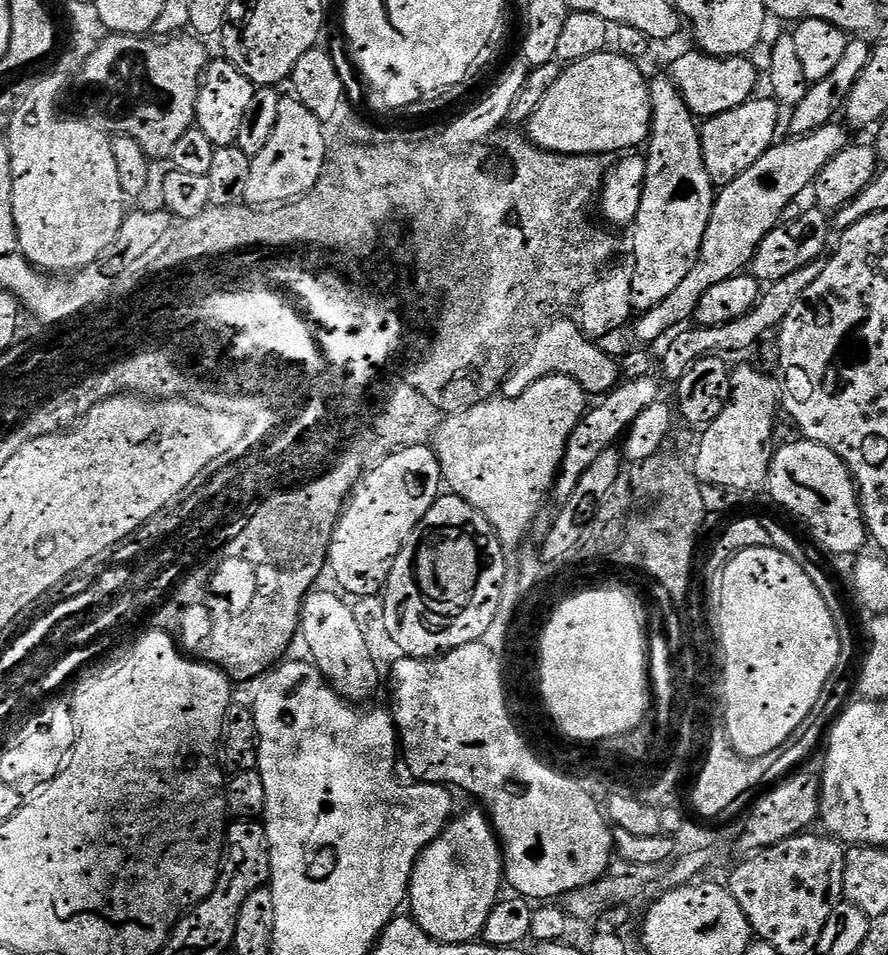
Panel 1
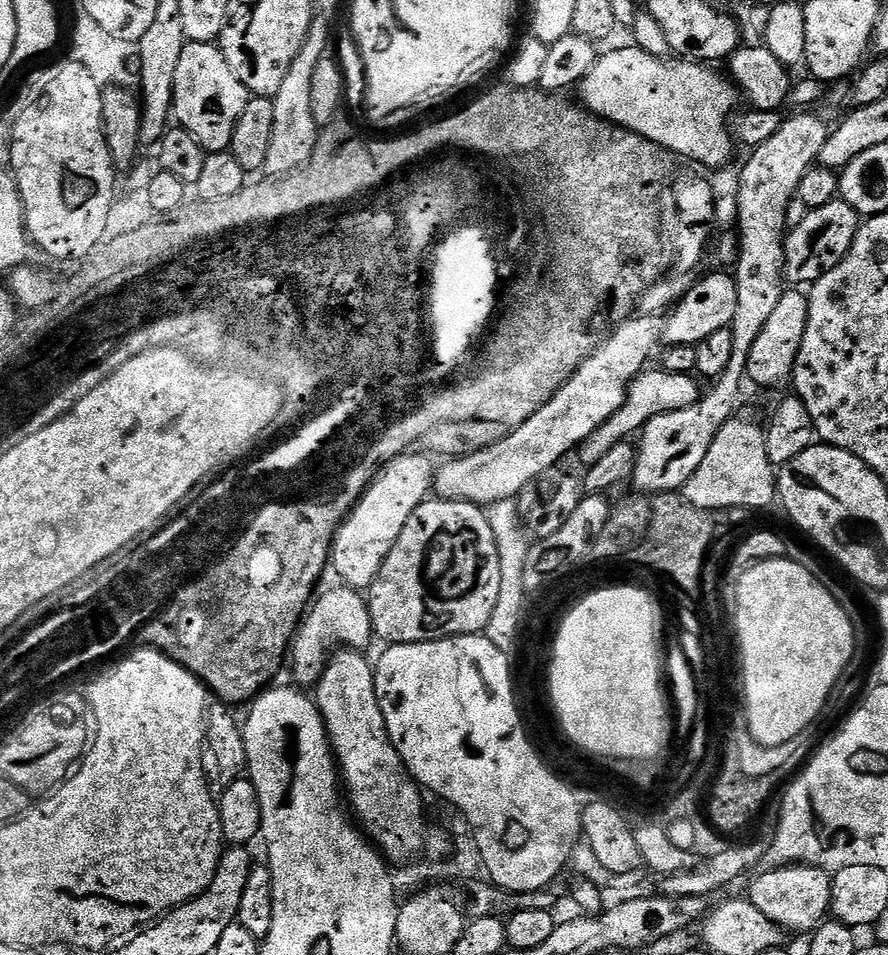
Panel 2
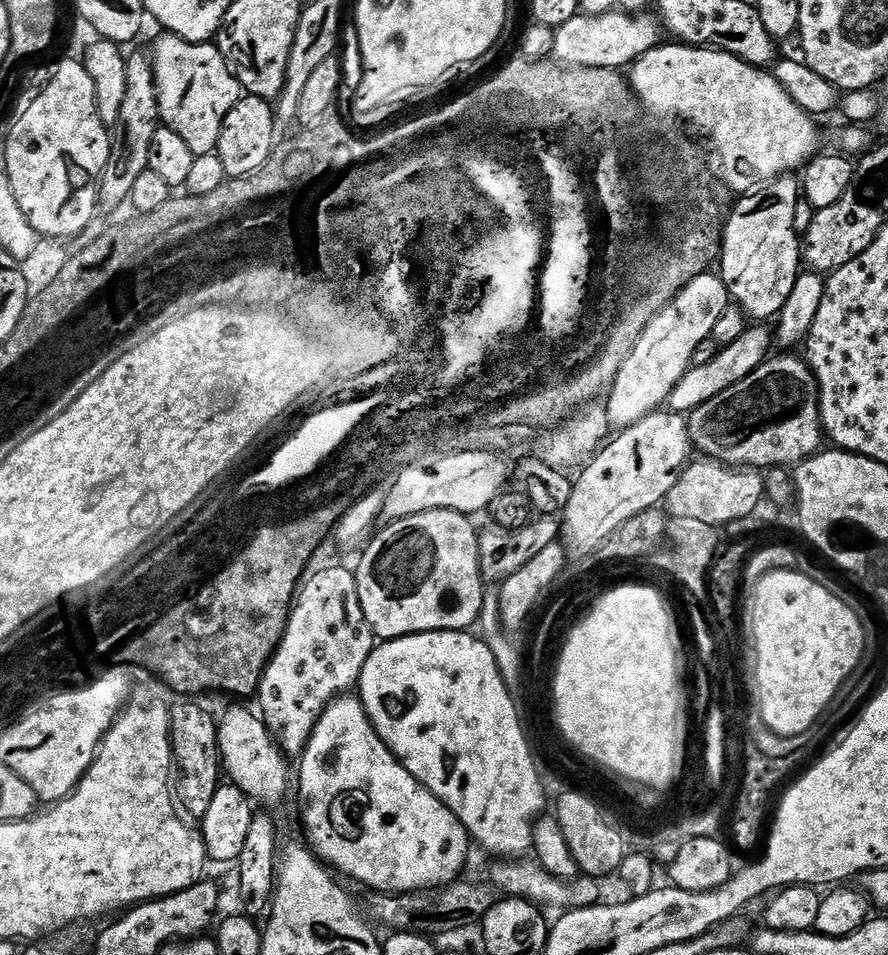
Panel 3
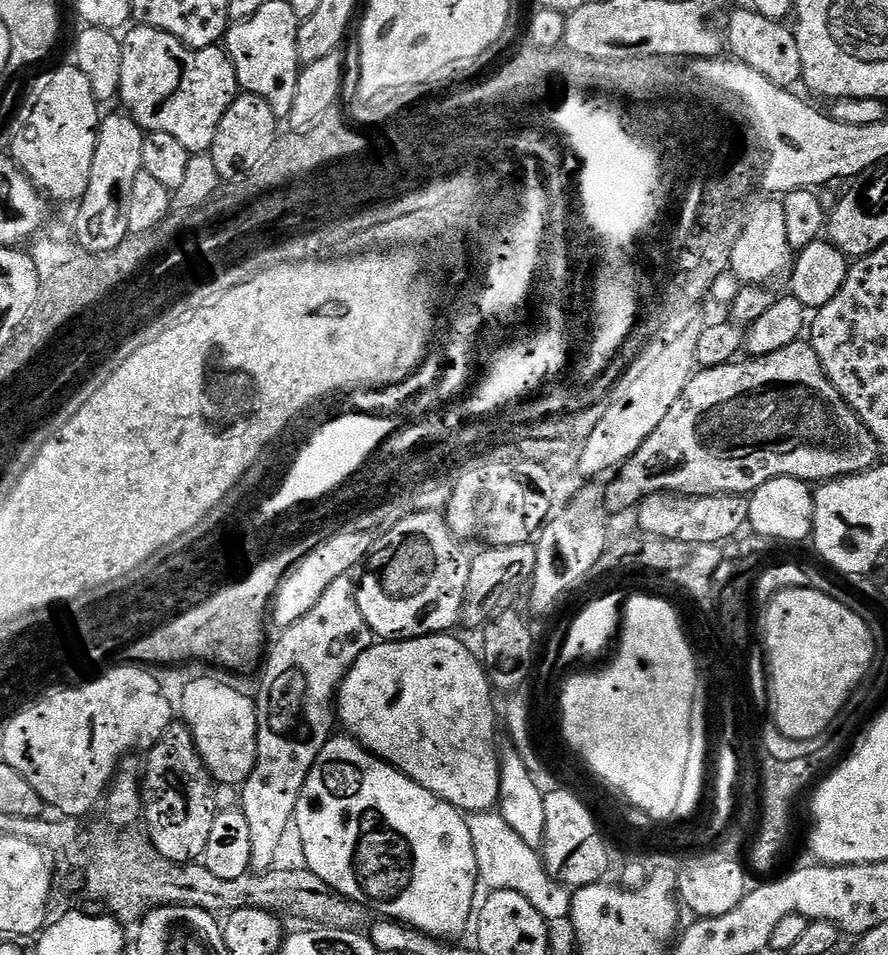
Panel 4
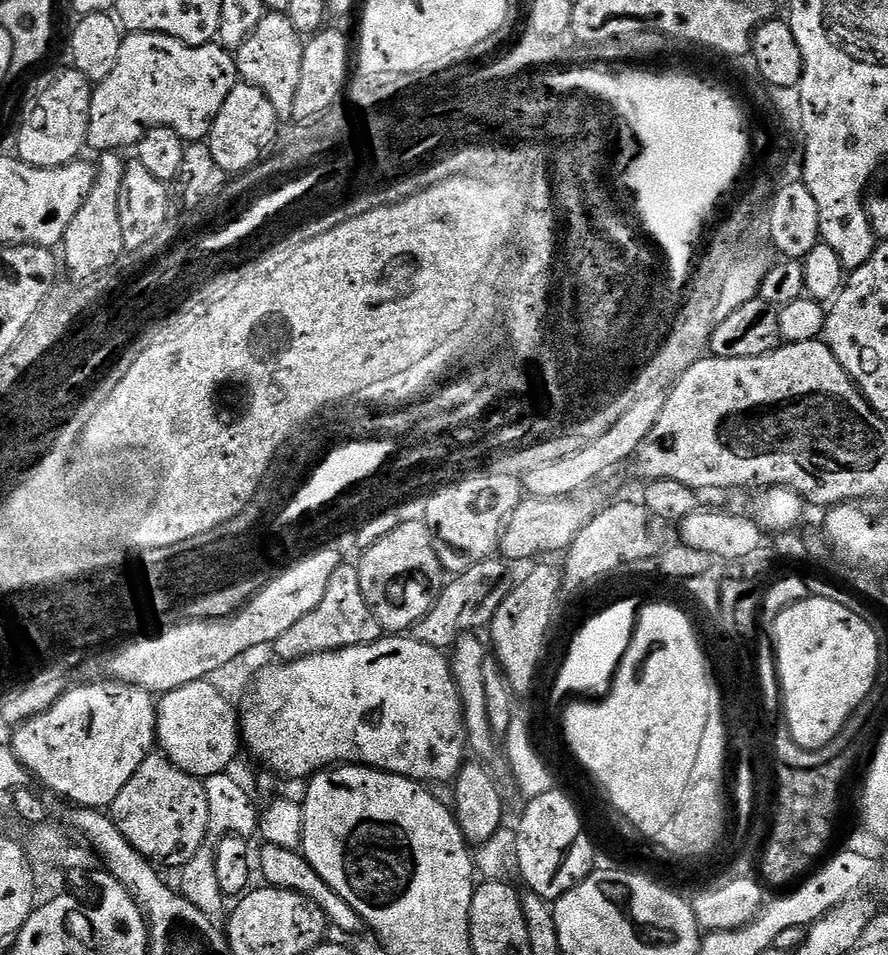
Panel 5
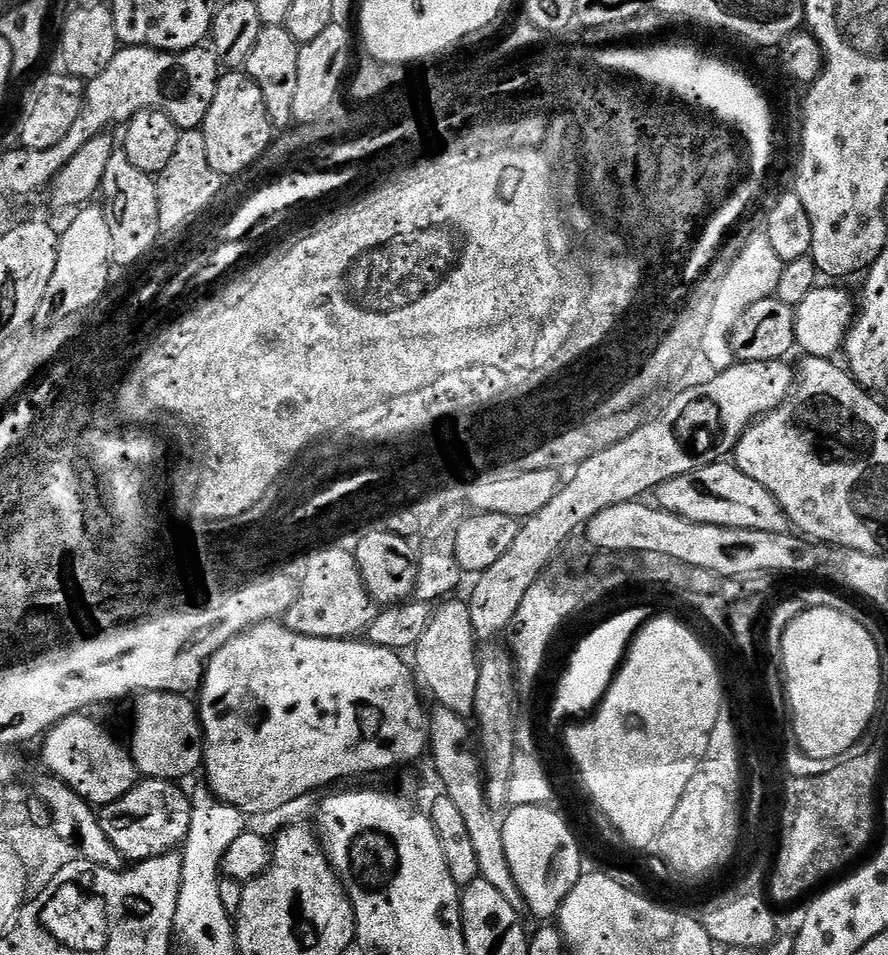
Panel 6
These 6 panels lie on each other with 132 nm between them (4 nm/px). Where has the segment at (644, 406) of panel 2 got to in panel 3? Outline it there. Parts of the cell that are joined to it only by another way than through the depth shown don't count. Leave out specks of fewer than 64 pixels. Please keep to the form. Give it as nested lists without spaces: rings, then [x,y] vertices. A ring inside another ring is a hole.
[[[745,327],[742,338],[734,338],[734,342],[723,345],[717,351],[716,356],[710,358],[710,362],[706,362],[706,366],[689,368],[688,373],[682,378],[682,382],[678,382],[678,386],[674,386],[667,407],[677,414],[693,412],[698,410],[698,406],[702,406],[702,402],[710,402],[710,398],[718,398],[718,394],[722,394],[722,390],[730,390],[730,386],[734,386],[738,382],[742,382],[742,378],[754,374],[754,370],[758,370],[758,366],[769,359],[770,353],[773,351],[771,348],[774,348],[773,333],[769,330],[767,332],[764,328],[767,327]]]

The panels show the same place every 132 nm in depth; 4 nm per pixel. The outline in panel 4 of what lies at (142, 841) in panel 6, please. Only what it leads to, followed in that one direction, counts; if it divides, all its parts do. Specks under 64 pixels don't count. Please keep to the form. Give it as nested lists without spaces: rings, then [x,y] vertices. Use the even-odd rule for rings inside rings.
[[[183,722],[170,725],[147,756],[148,769],[142,772],[142,817],[148,827],[146,835],[158,854],[170,862],[199,861],[210,842],[218,807],[214,781],[196,749],[196,740],[188,725]]]

